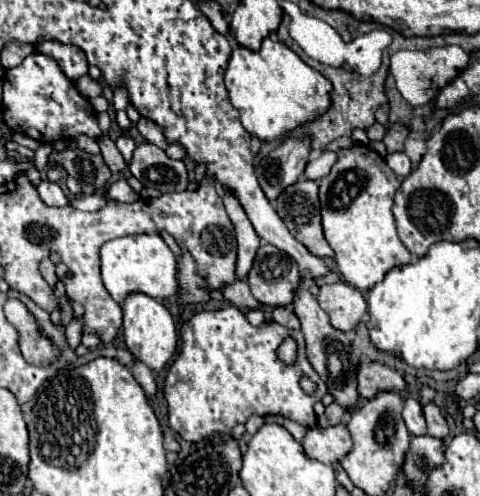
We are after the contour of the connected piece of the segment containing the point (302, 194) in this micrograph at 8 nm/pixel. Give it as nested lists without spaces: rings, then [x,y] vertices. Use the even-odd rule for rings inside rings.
[[[300,179],[298,183],[286,187],[276,199],[274,209],[294,239],[298,239],[312,255],[334,259],[334,251],[322,233],[316,181]]]

